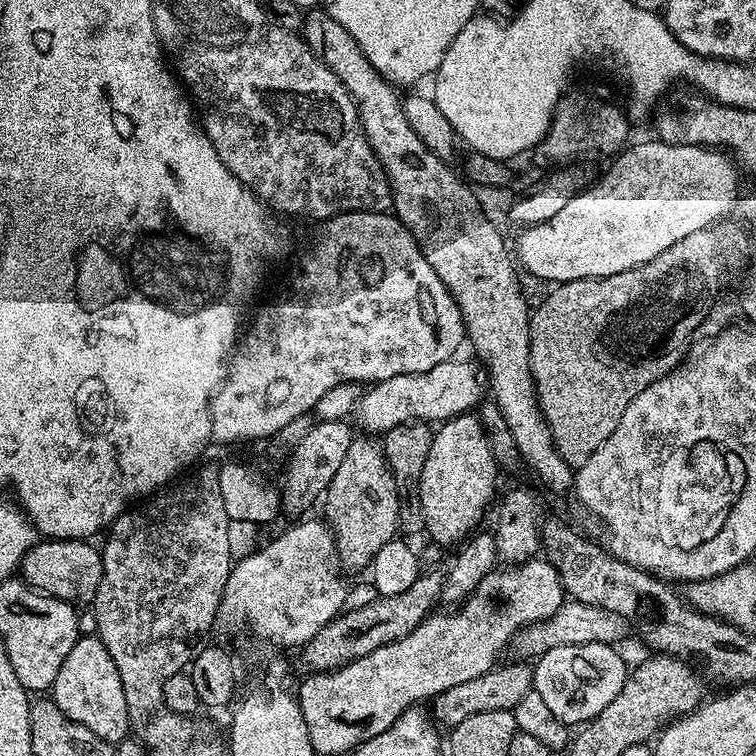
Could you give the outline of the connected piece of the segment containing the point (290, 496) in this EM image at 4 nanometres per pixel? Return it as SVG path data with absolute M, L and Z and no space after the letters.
M344 420L317 421L307 436L297 439L282 484L285 511L287 508L292 514L298 513L309 506L312 498L317 499L327 489L354 439L353 427L347 424Z

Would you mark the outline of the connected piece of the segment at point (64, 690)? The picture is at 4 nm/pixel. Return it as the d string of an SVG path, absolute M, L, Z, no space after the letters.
M84 634L74 642L74 650L66 654L66 662L62 662L58 678L54 678L50 699L66 718L82 723L106 742L115 745L119 740L129 739L128 707L126 694L122 694L122 678L118 666L114 666L114 658L110 658L110 650L106 650L99 636Z

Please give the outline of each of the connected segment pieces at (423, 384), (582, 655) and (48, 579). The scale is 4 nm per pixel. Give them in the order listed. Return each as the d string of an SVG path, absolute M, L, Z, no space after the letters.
M460 359L438 362L434 370L422 374L398 374L398 378L375 381L355 406L355 427L360 427L364 434L383 434L394 426L432 420L443 422L471 413L485 399L489 387L488 373L475 359Z
M613 645L554 646L535 661L531 683L554 718L569 726L583 726L618 698L629 671Z
M41 539L24 555L18 572L24 583L29 584L35 592L65 600L73 606L91 605L98 594L102 582L101 549L88 540L53 540Z

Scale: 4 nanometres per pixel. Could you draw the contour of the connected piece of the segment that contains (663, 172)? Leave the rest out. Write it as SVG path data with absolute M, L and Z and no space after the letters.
M659 142L651 143L636 145L633 143L631 146L625 147L613 159L617 160L613 162L612 169L593 188L585 187L583 190L577 192L574 198L570 198L570 202L566 202L566 206L562 206L562 210L558 210L558 214L554 214L554 218L550 218L541 224L527 225L521 231L524 233L516 240L516 248L514 244L514 256L518 261L519 267L523 271L525 268L530 275L537 276L540 280L552 280L551 282L555 282L556 284L565 284L571 280L585 280L586 278L594 278L595 276L618 274L622 270L630 270L634 266L642 266L642 262L650 262L650 258L658 258L658 254L662 254L662 250L670 250L670 246L674 246L674 242L682 242L682 238L686 238L695 232L702 232L704 226L719 224L725 218L731 217L728 215L734 212L738 204L738 197L742 192L742 189L740 189L740 176L736 173L738 164L731 155L725 154L723 151L715 148L674 146L673 144L662 144Z

